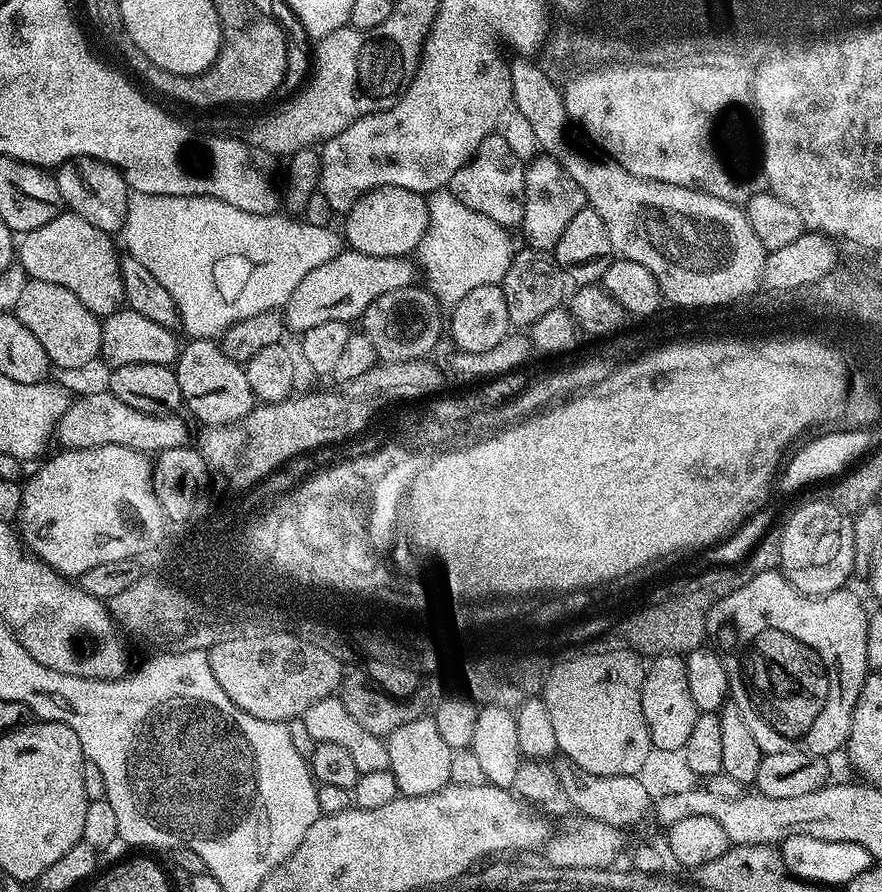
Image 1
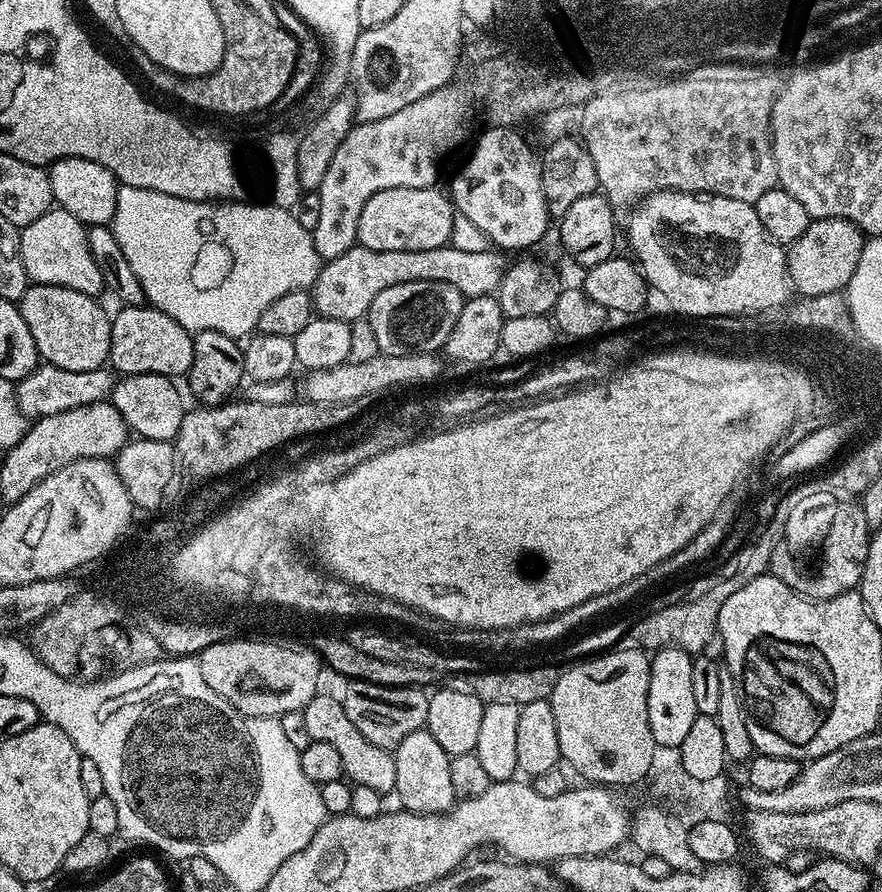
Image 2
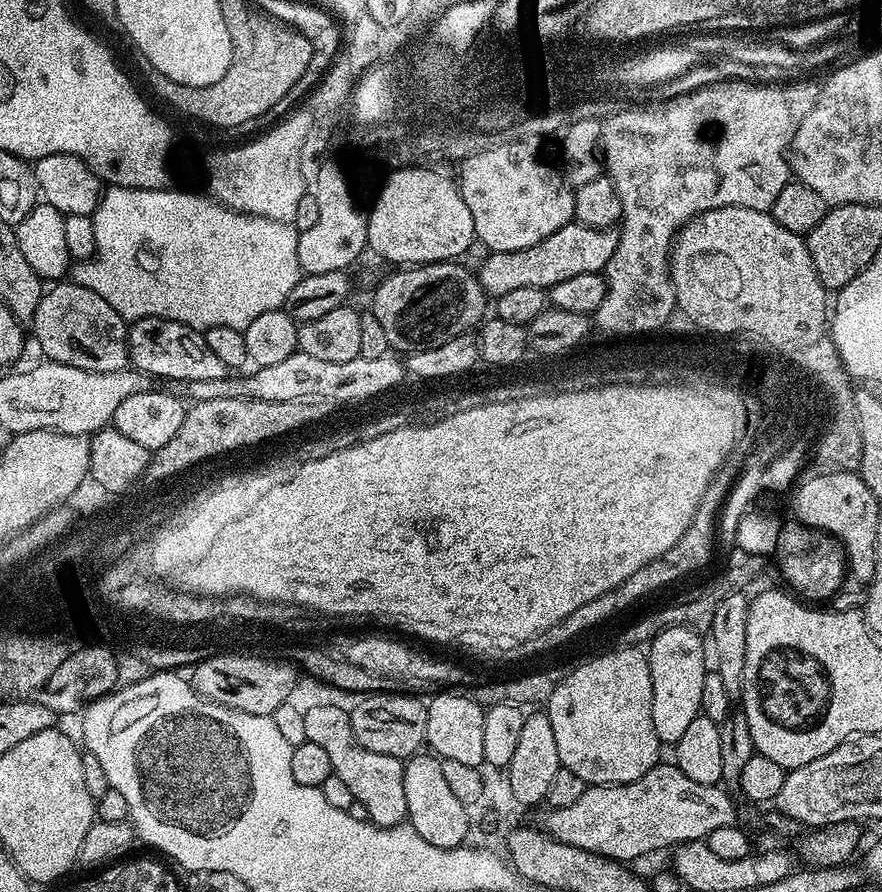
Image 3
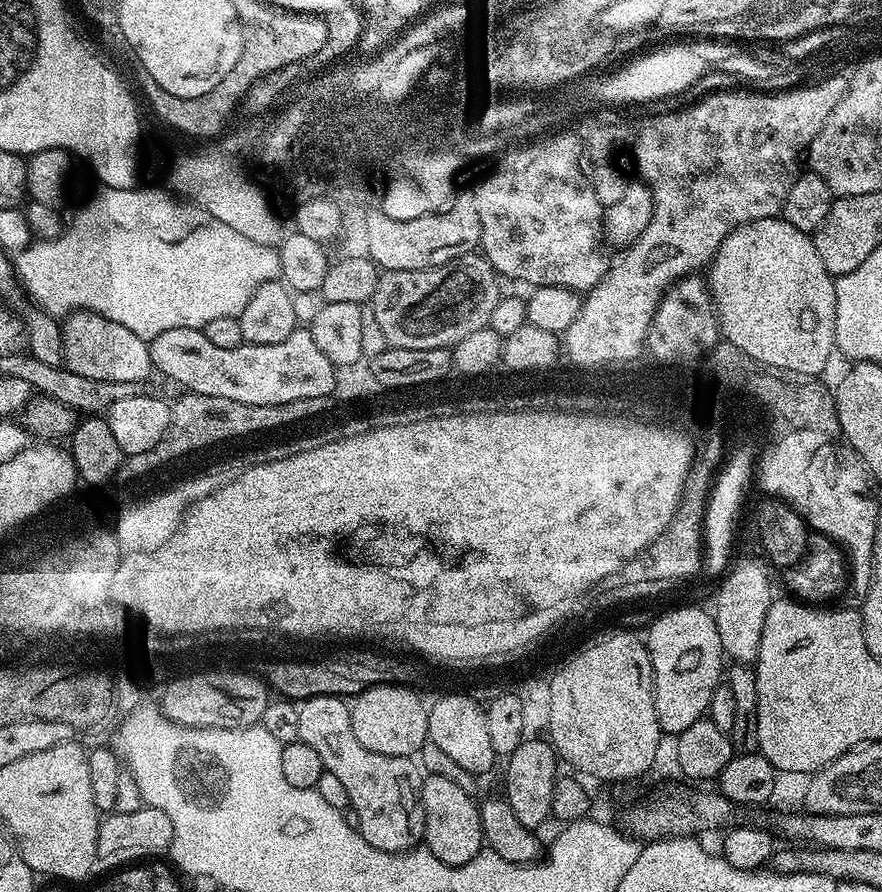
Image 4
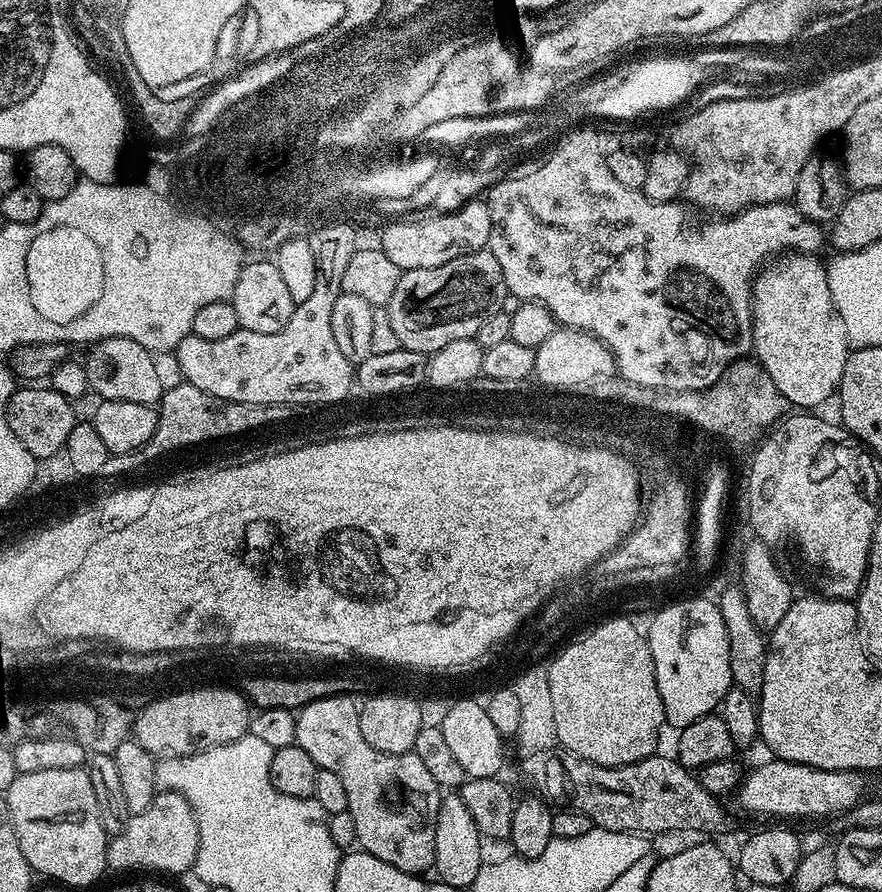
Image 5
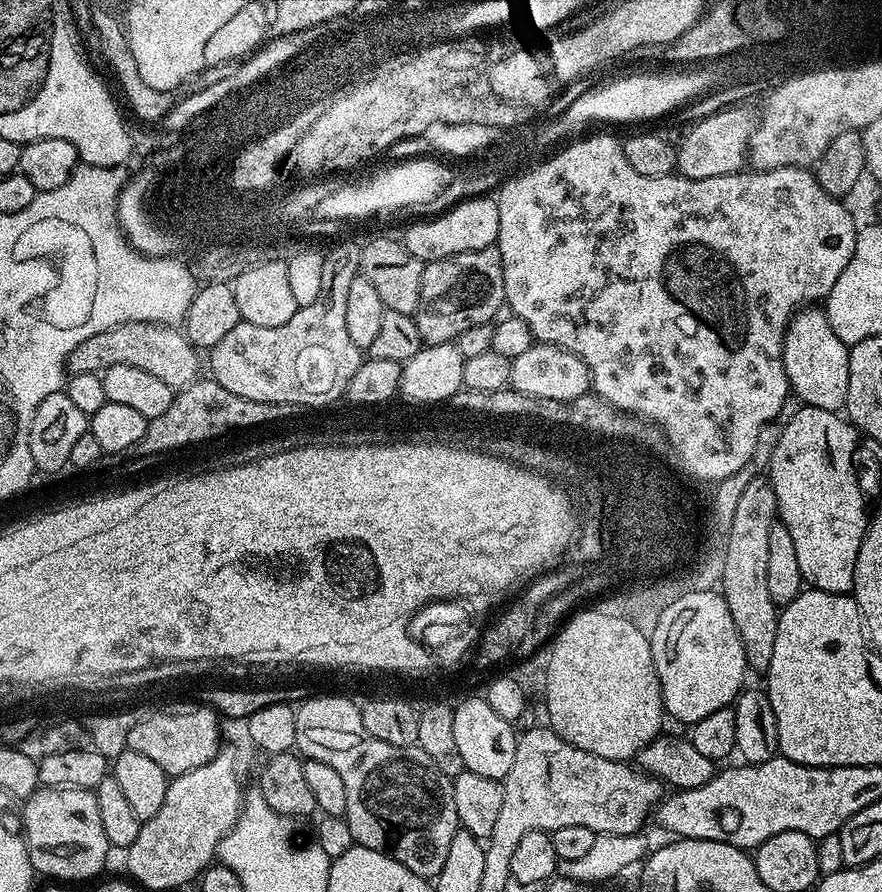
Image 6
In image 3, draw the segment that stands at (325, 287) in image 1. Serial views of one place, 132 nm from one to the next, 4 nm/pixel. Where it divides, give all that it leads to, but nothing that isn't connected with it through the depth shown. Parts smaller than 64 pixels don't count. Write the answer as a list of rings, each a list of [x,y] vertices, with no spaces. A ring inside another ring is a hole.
[[[573,222],[554,230],[554,234],[542,238],[542,242],[526,246],[526,250],[488,252],[480,268],[475,269],[476,280],[488,298],[507,294],[521,286],[547,290],[566,278],[574,278],[577,274],[603,273],[606,262],[610,262],[614,254],[614,246],[618,244],[619,237],[620,233],[615,227],[591,228]]]

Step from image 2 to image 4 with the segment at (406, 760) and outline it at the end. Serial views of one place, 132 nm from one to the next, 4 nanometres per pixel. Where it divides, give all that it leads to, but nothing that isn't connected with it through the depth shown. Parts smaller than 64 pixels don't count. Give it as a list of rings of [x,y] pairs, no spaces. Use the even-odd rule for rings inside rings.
[[[425,775],[420,786],[420,801],[424,807],[424,839],[429,852],[446,866],[462,866],[470,862],[485,847],[480,809],[473,793],[462,790],[450,778]]]

